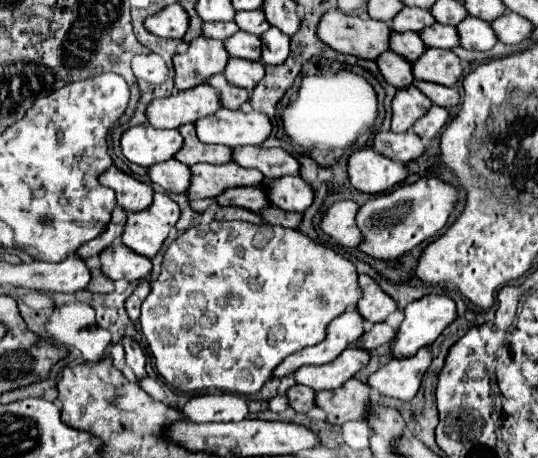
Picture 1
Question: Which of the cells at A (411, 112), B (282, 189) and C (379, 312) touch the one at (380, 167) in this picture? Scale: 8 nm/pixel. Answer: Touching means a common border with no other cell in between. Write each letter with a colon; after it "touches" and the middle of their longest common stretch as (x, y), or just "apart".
A: apart
B: apart
C: apart

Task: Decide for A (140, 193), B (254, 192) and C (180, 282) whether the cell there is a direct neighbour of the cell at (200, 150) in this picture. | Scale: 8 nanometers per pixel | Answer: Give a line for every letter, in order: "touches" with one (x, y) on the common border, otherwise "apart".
A: apart
B: apart
C: apart

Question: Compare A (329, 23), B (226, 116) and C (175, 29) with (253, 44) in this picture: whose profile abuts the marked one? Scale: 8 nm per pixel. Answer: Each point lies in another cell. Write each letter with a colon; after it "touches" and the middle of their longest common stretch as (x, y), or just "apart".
A: apart
B: apart
C: apart

